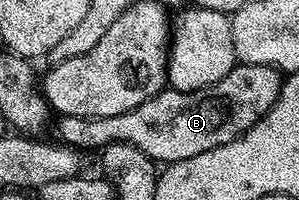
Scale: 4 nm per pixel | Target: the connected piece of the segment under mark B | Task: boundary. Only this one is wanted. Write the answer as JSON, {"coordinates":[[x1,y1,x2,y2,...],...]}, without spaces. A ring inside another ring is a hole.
{"coordinates":[[239,63,211,87,196,92,165,88,122,115,89,118,61,115,56,128,57,137,80,150,100,150,110,143,128,142,155,162,175,164,184,158,196,158,196,154,227,144,246,132,273,106,279,96,281,81,281,73,275,68]]}

